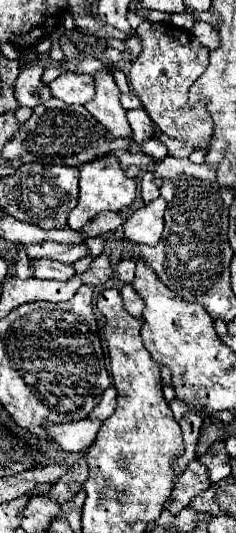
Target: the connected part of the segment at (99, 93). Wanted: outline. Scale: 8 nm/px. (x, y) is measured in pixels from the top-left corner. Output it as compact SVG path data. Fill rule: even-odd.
M103 69L93 73L95 79L95 99L85 103L85 109L107 127L107 139L113 141L117 137L131 137L129 123L125 119L125 109L119 103L121 91L115 85L113 73Z

